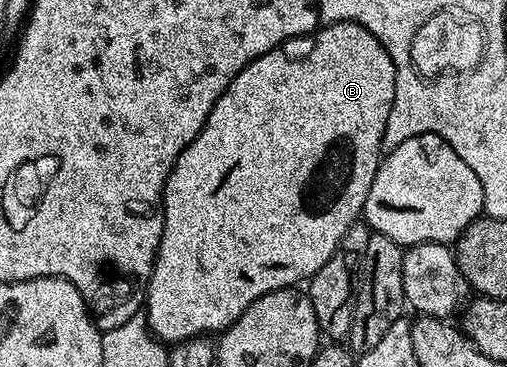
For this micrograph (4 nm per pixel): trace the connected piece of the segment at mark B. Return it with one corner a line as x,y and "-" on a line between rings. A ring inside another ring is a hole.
340,20
337,24
320,27
314,42
312,53
307,57
295,59
276,50
266,52
264,56
246,64
221,94
221,98
217,98
205,126
197,138
189,142
167,175
163,187
161,242
155,255
155,264
151,267
151,277
145,285
145,319
150,335
156,341
174,346
211,334
207,332
223,333
230,324
237,322
237,318
241,318
241,314
245,314
245,310
249,310
253,302
257,302
257,298
298,285
298,280
306,281
317,274
317,270
321,270
321,266
333,258
333,250
337,250
341,238
345,238
345,230
349,230
349,226
362,217
365,198
369,198
369,186
373,186
373,178
379,169
385,122
389,122
389,110
395,97
395,67
379,39
353,20

